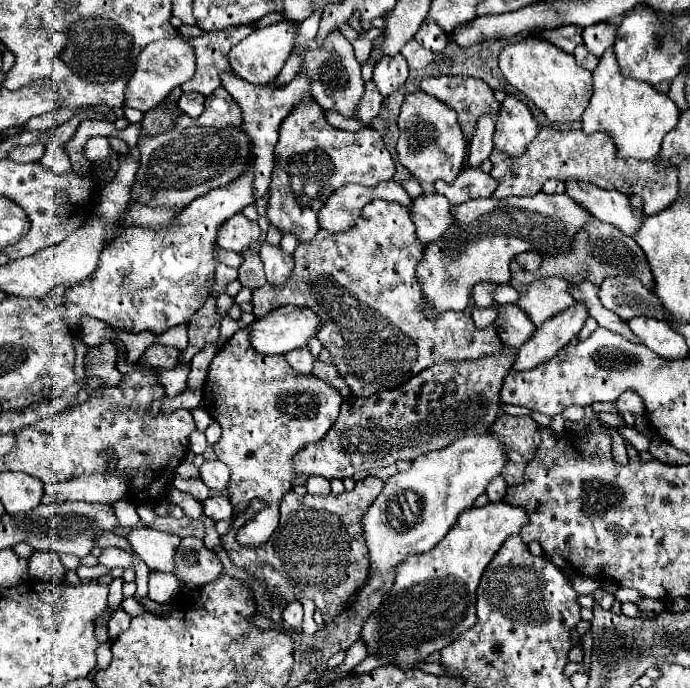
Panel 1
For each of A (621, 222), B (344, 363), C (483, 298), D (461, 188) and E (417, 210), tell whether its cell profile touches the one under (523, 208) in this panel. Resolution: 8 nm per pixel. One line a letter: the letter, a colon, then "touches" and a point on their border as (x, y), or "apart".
A: touches (579, 203)
B: touches (423, 294)
C: touches (482, 281)
D: touches (472, 199)
E: touches (447, 232)

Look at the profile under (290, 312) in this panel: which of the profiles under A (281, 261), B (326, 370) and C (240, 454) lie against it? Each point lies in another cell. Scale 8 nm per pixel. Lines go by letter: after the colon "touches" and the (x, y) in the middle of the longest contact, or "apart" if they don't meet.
A: apart
B: apart
C: touches (256, 349)

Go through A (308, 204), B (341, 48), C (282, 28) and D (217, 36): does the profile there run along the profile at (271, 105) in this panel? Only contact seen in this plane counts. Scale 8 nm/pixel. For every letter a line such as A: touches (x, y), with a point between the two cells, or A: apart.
A: touches (277, 141)
B: touches (310, 83)
C: touches (247, 81)
D: touches (220, 76)

